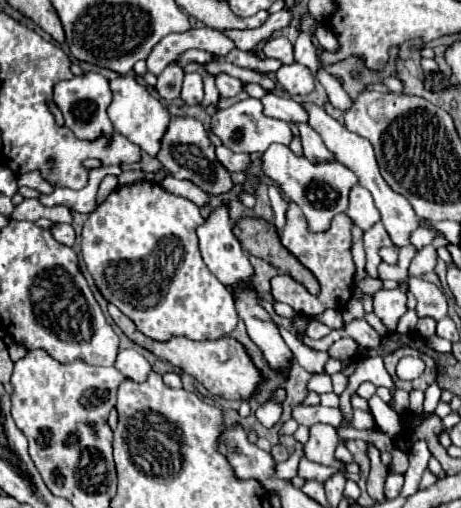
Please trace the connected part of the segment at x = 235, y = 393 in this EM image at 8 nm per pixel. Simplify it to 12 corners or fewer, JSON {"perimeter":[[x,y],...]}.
{"perimeter":[[108,305],[140,347],[198,379],[212,395],[248,399],[260,383],[232,337],[154,341]]}

